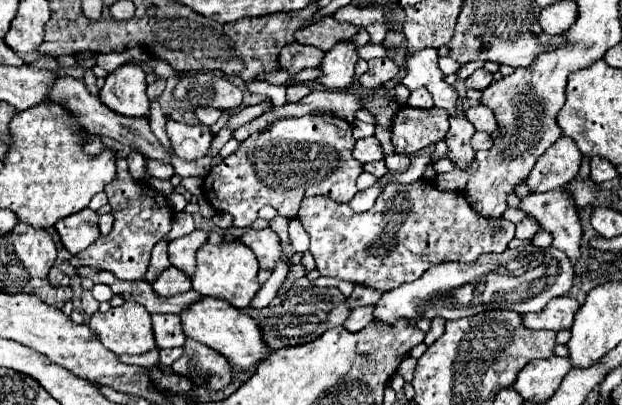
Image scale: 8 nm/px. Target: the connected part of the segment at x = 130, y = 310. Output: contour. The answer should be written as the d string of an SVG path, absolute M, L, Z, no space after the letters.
M126 301L120 307L110 307L106 313L96 311L88 325L102 345L116 355L140 355L156 347L150 313L140 303Z

